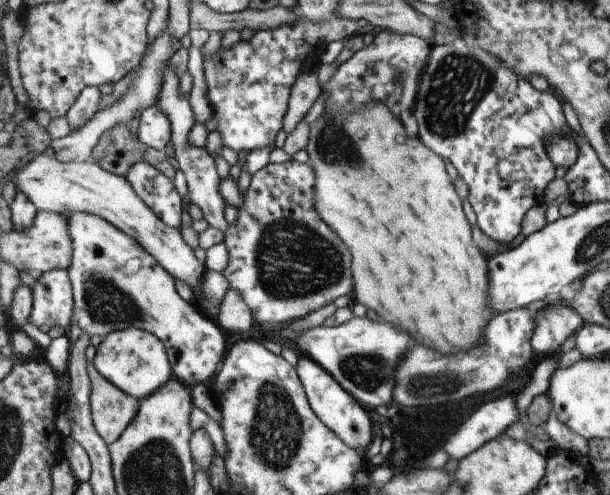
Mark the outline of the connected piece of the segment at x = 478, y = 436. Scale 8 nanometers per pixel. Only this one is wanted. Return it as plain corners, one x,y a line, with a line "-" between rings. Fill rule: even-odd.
506,396
500,400
486,402
480,410
460,428
458,434
452,436
448,446
444,448
448,456
454,460
462,460
482,444
493,441
505,434
506,428
514,423
520,423
518,412
518,396

